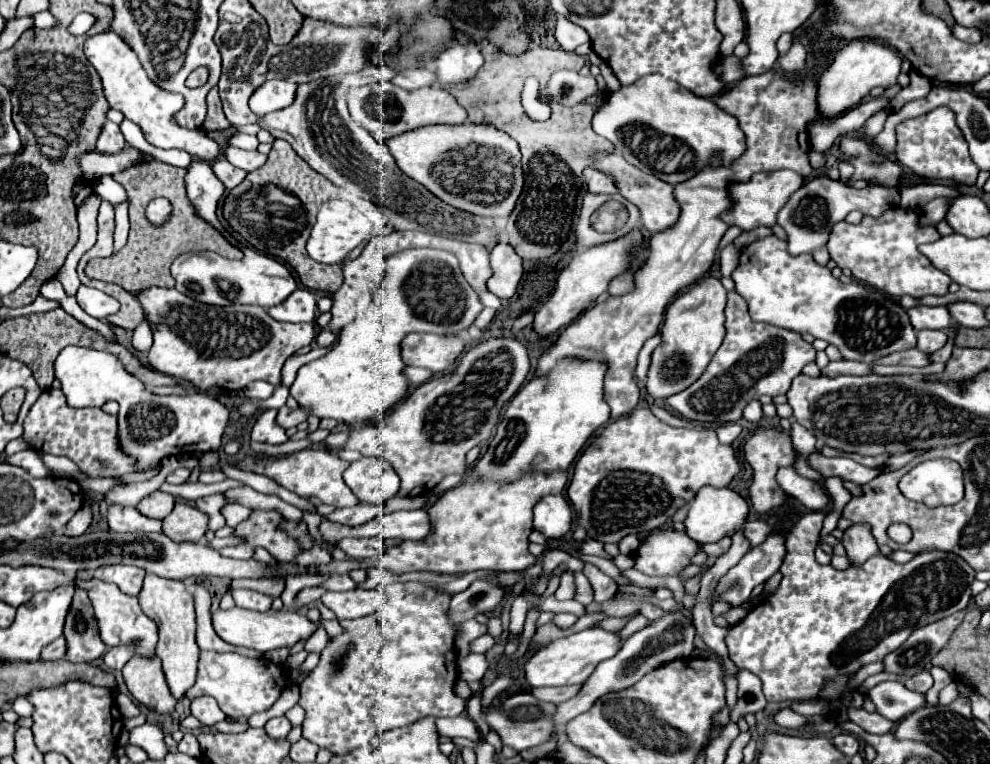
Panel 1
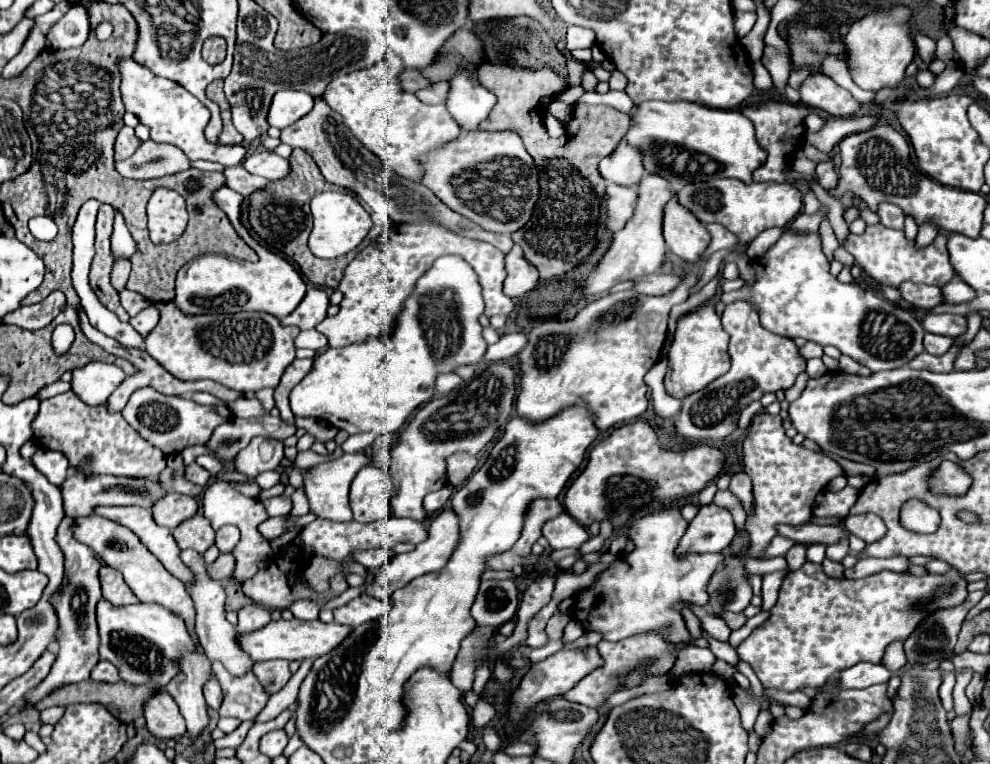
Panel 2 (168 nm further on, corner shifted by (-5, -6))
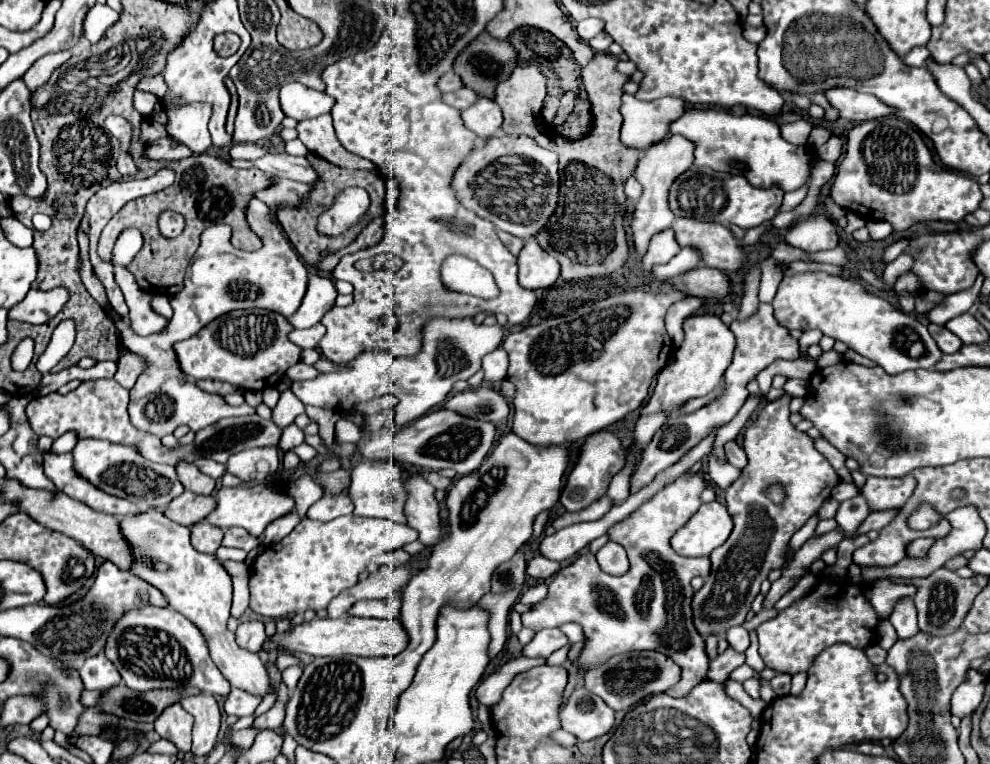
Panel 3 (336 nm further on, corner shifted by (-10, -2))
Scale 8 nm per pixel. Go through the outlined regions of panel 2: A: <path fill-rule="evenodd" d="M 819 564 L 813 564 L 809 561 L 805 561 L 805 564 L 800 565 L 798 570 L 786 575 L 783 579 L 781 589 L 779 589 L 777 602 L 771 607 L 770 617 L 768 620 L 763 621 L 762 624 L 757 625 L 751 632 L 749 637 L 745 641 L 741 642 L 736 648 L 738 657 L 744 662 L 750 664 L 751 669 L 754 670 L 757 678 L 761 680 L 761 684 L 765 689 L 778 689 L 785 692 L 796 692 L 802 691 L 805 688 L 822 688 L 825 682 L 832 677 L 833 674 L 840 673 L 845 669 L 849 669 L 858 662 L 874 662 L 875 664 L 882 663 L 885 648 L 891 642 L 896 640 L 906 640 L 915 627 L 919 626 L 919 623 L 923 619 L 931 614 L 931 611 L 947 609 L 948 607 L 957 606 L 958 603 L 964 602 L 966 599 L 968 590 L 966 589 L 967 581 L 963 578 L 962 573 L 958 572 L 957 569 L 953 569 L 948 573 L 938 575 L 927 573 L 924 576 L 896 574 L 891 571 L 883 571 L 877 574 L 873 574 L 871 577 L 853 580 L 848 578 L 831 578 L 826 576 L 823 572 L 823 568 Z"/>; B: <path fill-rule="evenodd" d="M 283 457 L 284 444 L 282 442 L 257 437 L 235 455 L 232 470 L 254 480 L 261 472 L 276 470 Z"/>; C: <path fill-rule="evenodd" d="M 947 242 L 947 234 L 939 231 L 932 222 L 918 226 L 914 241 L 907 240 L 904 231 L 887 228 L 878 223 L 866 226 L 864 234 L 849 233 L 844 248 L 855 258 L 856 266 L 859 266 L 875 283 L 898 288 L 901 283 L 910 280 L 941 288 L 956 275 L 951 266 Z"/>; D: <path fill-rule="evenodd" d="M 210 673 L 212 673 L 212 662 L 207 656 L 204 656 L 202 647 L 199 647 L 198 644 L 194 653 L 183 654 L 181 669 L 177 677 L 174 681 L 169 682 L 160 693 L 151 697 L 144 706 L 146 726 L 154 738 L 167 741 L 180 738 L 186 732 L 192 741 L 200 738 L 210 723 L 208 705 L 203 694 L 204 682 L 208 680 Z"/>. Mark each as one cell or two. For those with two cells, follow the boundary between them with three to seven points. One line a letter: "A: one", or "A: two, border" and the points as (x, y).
A: one
B: one
C: two, border (939, 231), (933, 241), (926, 246), (917, 248), (913, 243), (914, 241)
D: two, border (163, 690), (175, 702), (185, 723), (186, 731)

